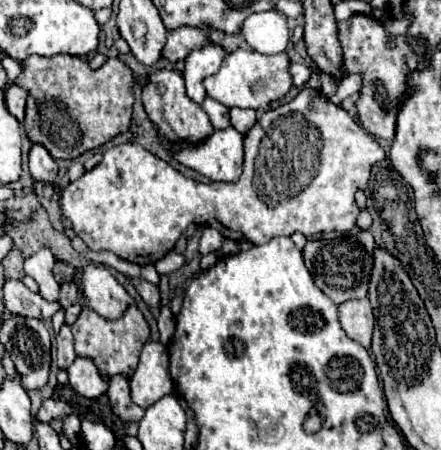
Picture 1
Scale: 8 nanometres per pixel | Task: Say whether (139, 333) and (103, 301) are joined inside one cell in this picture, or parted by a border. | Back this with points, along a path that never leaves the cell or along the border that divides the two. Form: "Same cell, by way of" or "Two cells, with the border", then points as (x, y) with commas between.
Two cells, with the border (86, 304), (96, 314), (108, 320), (122, 318), (125, 311), (128, 311), (130, 306), (135, 305)

